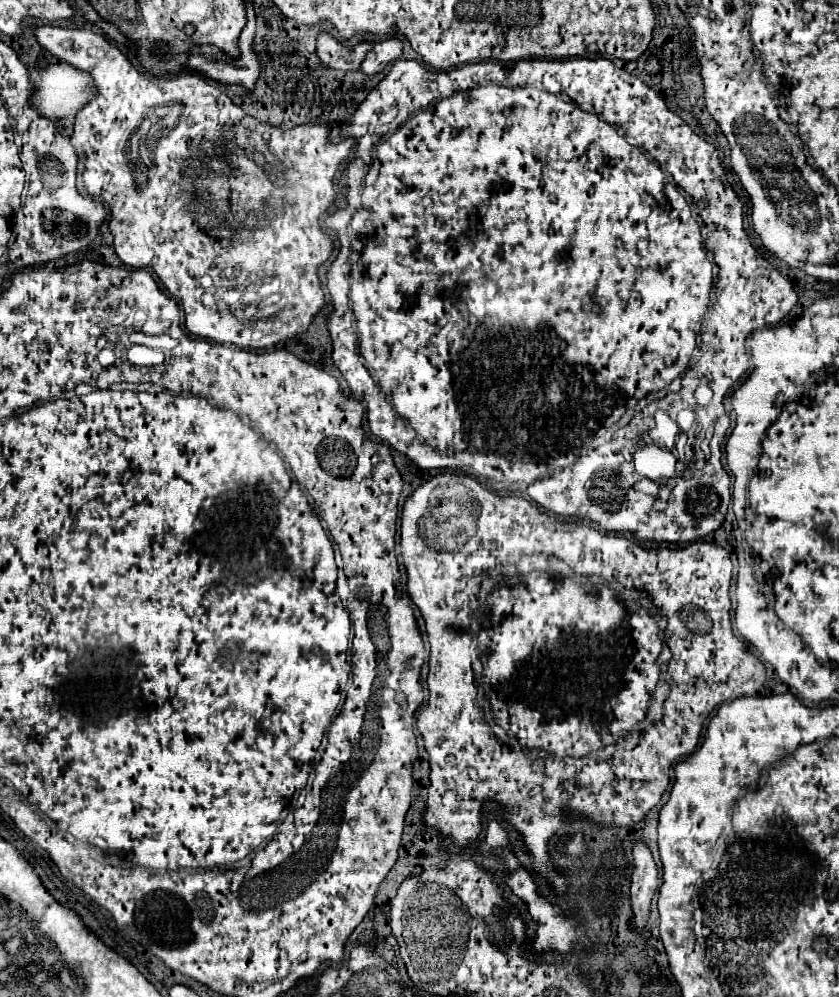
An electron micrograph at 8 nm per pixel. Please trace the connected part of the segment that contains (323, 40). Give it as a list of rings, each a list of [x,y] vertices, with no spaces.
[[[320,34],[316,42],[316,52],[324,66],[342,72],[356,72],[360,70],[362,58],[372,50],[372,44],[360,42],[358,46],[344,46],[342,42],[334,40],[330,34]]]

